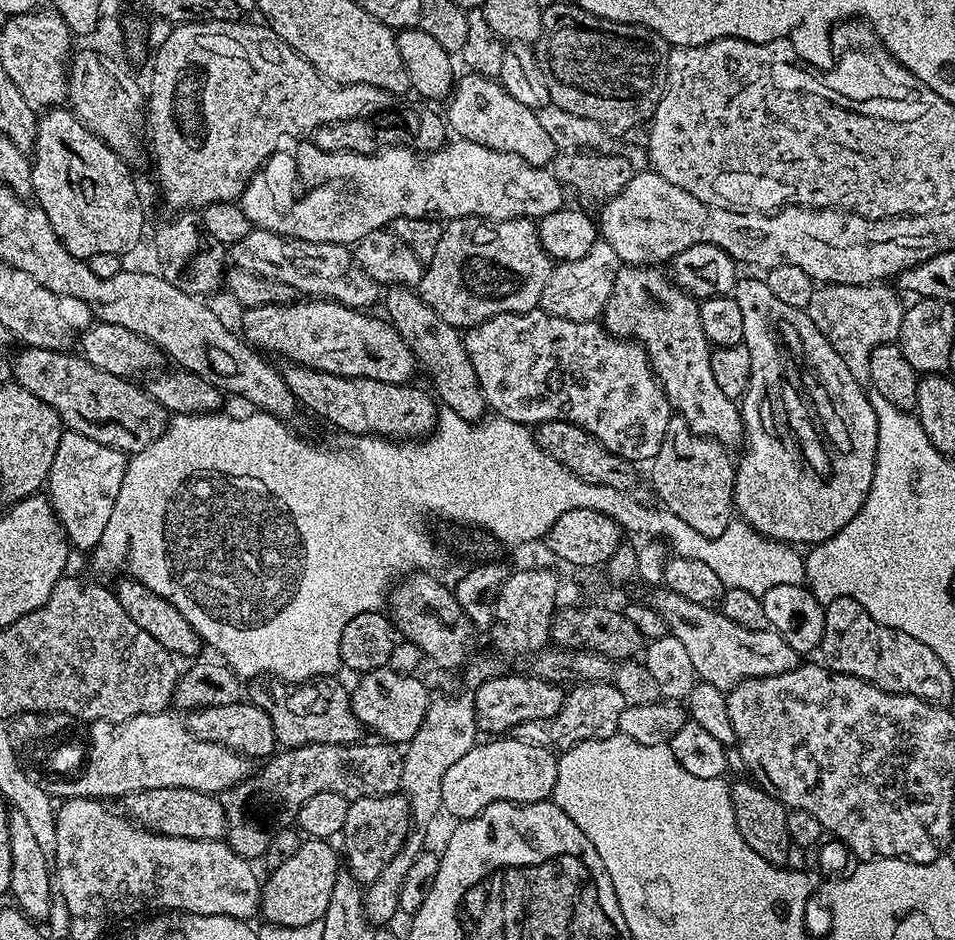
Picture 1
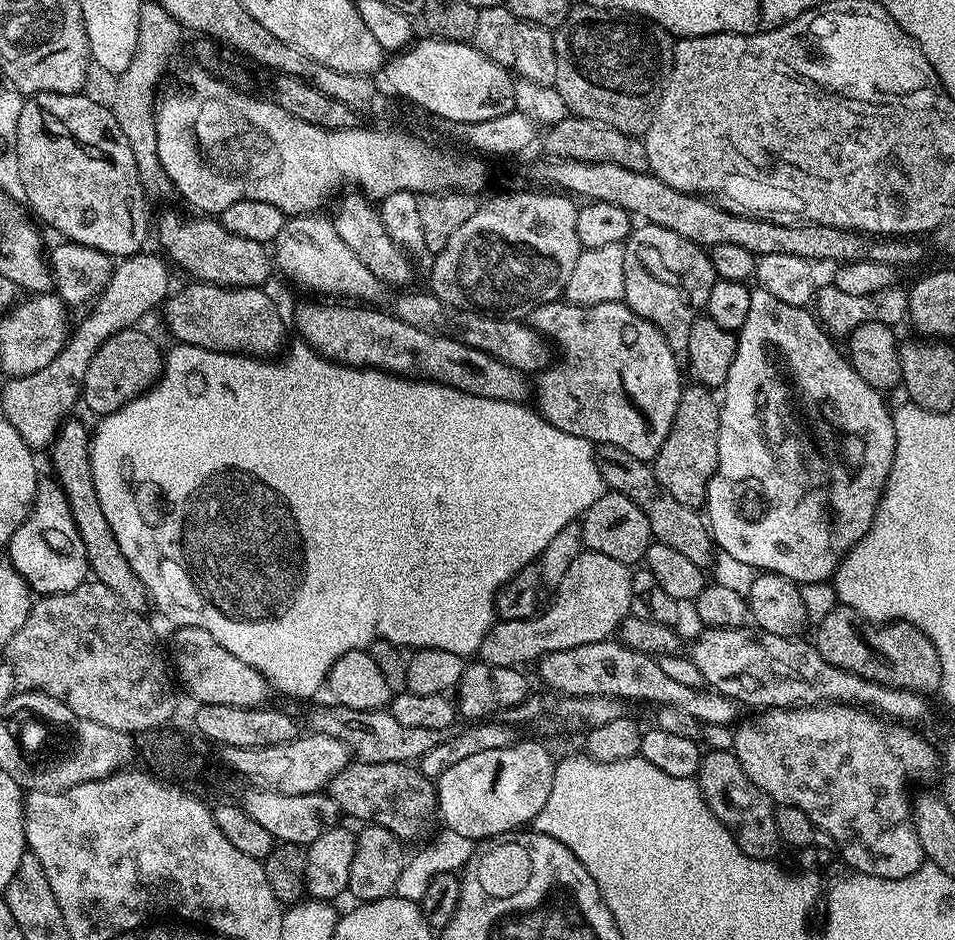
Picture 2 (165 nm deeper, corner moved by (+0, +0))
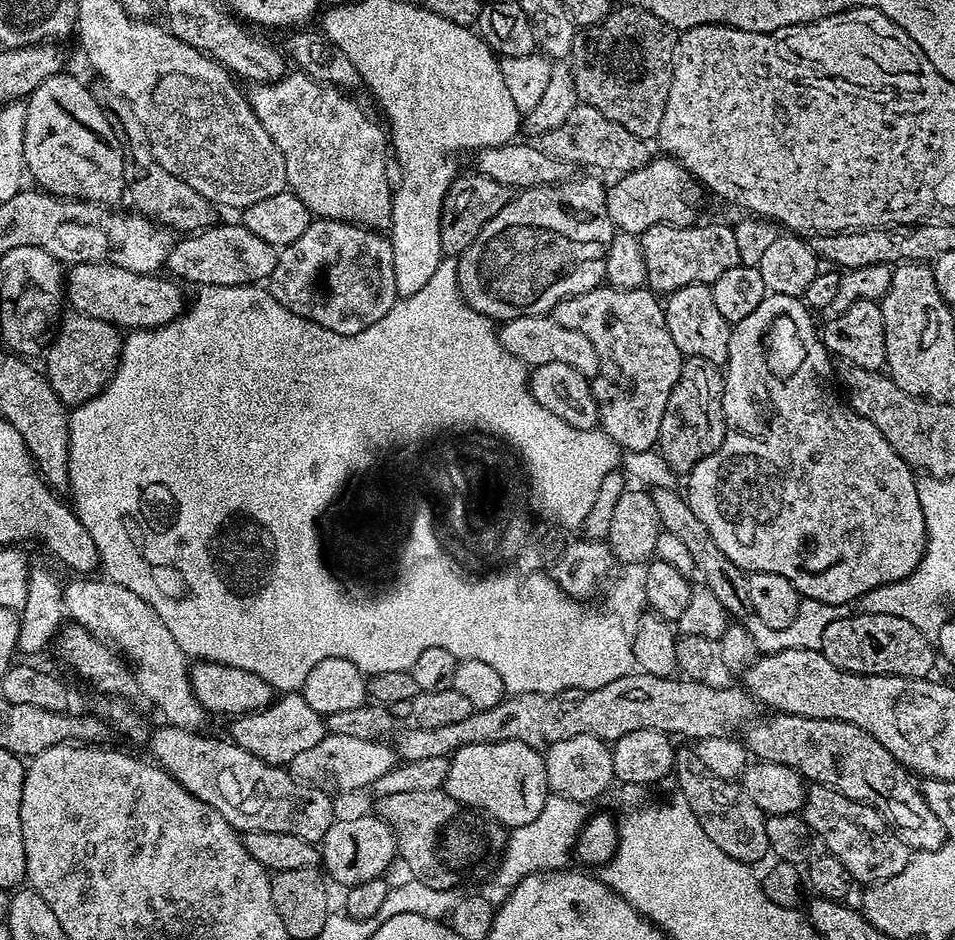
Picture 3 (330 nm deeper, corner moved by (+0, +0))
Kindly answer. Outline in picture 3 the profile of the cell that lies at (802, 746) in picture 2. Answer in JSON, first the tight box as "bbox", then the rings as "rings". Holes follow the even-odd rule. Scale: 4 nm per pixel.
{"bbox":[802,784,910,886],"rings":[[[812,784],[807,789],[802,815],[810,830],[825,844],[827,855],[837,856],[857,885],[871,886],[905,870],[910,850],[870,805],[846,798],[833,788]]]}

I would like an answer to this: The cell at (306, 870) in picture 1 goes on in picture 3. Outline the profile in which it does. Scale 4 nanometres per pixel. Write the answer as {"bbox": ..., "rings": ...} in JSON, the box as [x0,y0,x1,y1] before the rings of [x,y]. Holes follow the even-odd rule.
{"bbox":[319,815,397,890],"rings":[[[371,815],[352,816],[349,820],[335,819],[330,830],[326,830],[324,839],[319,841],[323,871],[333,885],[341,884],[341,889],[347,890],[362,882],[381,879],[384,871],[391,866],[392,859],[397,859],[396,835],[379,815]]]}

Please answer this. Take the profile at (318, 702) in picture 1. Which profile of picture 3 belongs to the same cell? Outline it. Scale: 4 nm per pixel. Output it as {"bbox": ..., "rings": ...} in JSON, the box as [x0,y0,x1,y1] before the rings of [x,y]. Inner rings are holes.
{"bbox":[394,670,757,761],"rings":[[[633,670],[627,676],[594,690],[571,688],[554,696],[537,692],[509,695],[498,706],[474,710],[470,718],[454,722],[454,726],[408,726],[412,728],[397,738],[394,751],[401,761],[406,761],[451,757],[462,746],[494,742],[522,742],[531,748],[546,750],[554,746],[554,742],[578,738],[578,734],[590,734],[599,740],[614,742],[622,738],[622,734],[634,734],[634,730],[658,730],[673,738],[685,736],[688,739],[685,741],[695,742],[733,735],[737,731],[735,728],[743,729],[757,719],[756,708],[757,701],[740,686],[714,688],[711,684]]]}

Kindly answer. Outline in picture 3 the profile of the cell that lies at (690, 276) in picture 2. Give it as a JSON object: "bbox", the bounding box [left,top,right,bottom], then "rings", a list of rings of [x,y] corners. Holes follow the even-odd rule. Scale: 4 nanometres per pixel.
{"bbox":[640,224,740,294],"rings":[[[673,224],[650,226],[640,233],[644,255],[644,269],[648,275],[647,287],[657,294],[667,294],[682,286],[712,283],[723,272],[740,263],[734,227],[724,224],[703,224],[679,228]]]}

